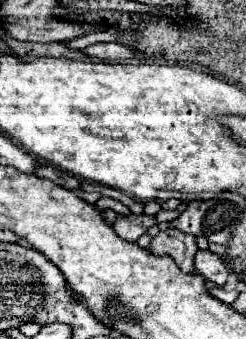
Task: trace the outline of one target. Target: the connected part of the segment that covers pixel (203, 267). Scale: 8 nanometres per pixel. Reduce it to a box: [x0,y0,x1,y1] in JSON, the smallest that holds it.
[194,250,228,286]

